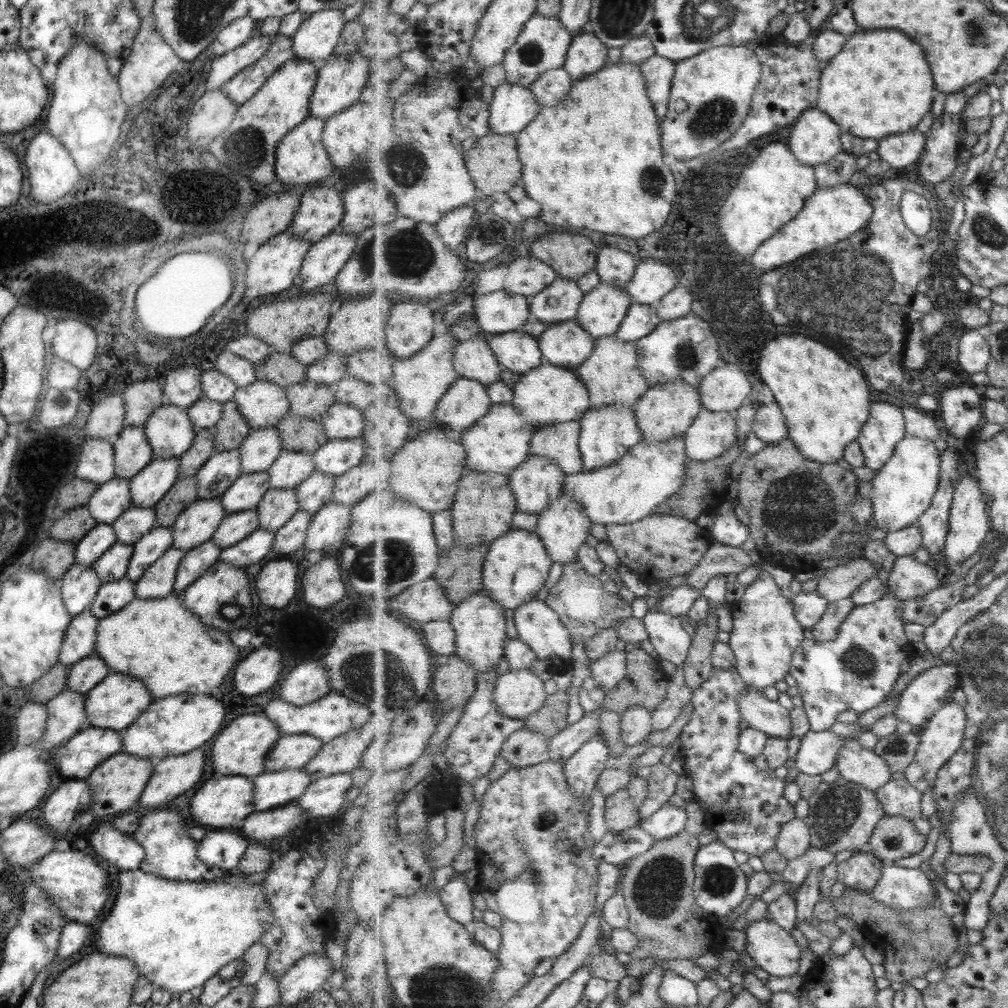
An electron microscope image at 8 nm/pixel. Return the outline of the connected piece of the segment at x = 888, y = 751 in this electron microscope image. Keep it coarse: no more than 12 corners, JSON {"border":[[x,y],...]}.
{"border":[[911,730],[880,737],[873,750],[892,772],[913,762],[919,733]]}

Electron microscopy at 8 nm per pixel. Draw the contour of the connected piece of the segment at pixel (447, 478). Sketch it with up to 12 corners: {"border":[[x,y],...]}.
{"border":[[441,427],[392,456],[390,490],[431,514],[451,509],[469,474]]}

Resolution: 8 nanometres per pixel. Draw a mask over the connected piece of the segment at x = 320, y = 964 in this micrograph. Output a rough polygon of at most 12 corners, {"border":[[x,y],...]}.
{"border":[[303,956],[277,978],[277,1005],[337,979],[327,956]]}

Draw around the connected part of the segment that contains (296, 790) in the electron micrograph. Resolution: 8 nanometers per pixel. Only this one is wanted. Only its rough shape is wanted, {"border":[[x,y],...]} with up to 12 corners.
{"border":[[303,769],[251,779],[255,811],[294,803],[310,783]]}

